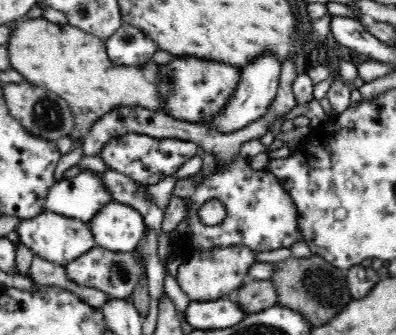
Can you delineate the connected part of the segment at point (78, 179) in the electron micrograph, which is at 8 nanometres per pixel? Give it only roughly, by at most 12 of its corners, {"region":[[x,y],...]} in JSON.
{"region":[[96,171],[49,188],[46,211],[89,223],[113,201]]}

